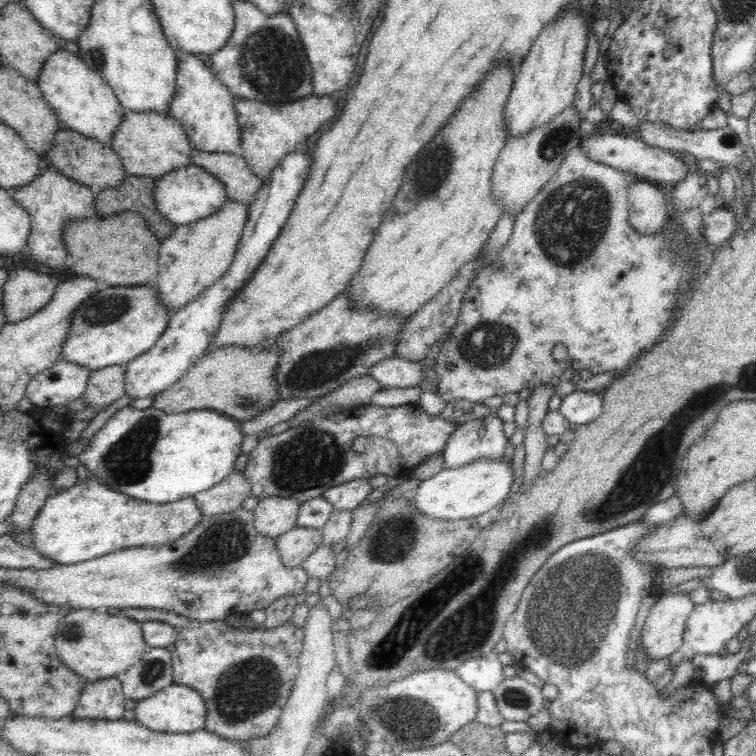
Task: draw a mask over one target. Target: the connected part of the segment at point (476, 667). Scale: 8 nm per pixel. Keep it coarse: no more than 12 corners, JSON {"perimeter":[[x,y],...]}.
{"perimeter":[[493,657],[470,658],[454,672],[476,692],[504,680]]}

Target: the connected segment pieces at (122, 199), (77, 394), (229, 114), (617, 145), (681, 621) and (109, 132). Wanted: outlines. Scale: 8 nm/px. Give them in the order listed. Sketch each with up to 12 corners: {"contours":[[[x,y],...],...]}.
{"contours":[[[152,178],[96,191],[98,216],[138,213],[163,241],[175,225],[157,209]],[[59,358],[30,379],[36,408],[68,406],[83,396],[90,372]],[[177,53],[168,114],[202,152],[242,155],[235,100],[207,60]],[[635,134],[581,137],[591,161],[674,187],[688,174],[676,152]],[[690,592],[657,594],[641,632],[648,658],[683,649]],[[62,48],[37,81],[60,124],[111,140],[123,106],[108,82]]]}

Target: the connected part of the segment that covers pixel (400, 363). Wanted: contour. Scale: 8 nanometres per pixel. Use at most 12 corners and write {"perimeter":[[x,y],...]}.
{"perimeter":[[378,360],[366,375],[380,388],[416,387],[420,361]]}

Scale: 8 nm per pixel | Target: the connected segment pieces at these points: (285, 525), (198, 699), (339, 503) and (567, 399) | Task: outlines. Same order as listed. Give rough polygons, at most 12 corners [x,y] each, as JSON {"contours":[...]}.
{"contours":[[[269,496],[254,508],[258,535],[274,538],[296,527],[300,503]],[[172,683],[136,701],[129,716],[150,730],[204,728],[198,691]],[[368,479],[331,486],[322,497],[350,511],[371,493]],[[577,387],[558,411],[572,427],[602,412],[600,393]]]}

